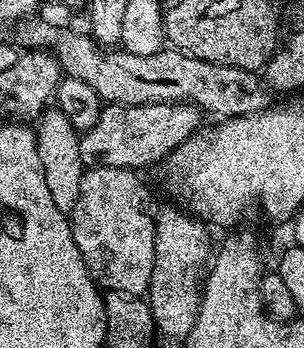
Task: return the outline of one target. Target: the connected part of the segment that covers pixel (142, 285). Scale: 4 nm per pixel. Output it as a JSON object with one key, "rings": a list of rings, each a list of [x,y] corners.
{"rings":[[[115,167],[86,168],[83,183],[79,183],[79,199],[71,214],[75,247],[83,255],[89,273],[98,286],[105,291],[123,291],[132,297],[148,294],[151,283],[151,267],[155,259],[155,223],[154,214],[149,213],[145,204],[149,201],[149,193],[140,181],[138,174],[132,169],[116,169]]]}

